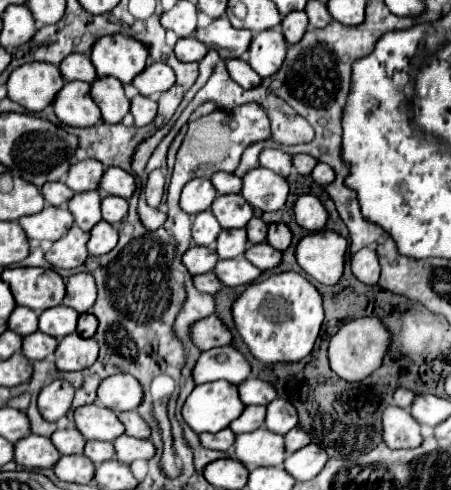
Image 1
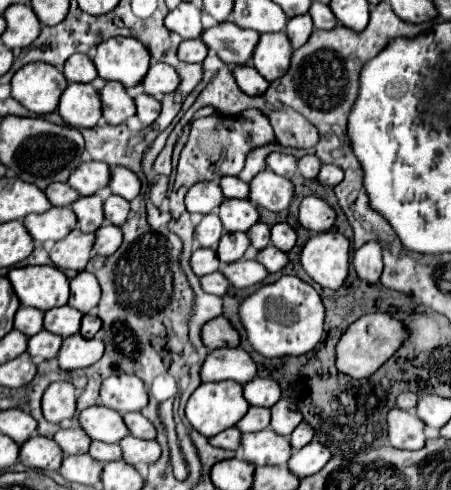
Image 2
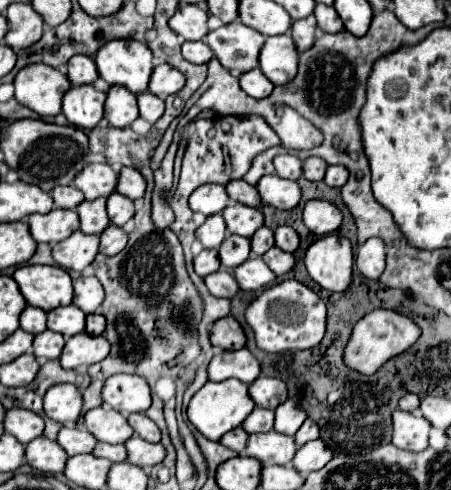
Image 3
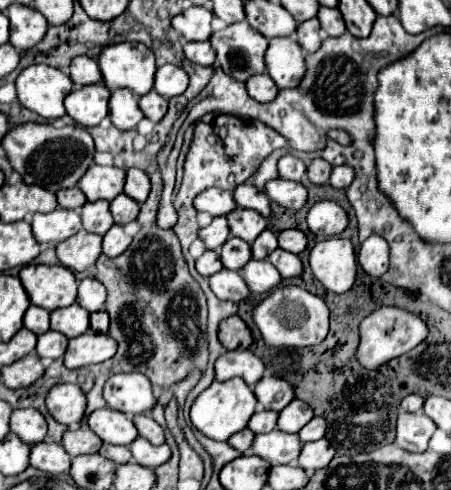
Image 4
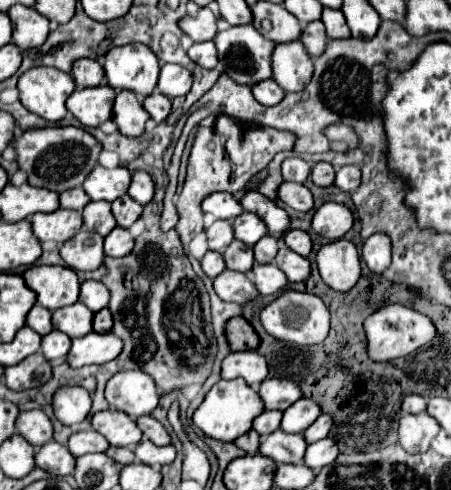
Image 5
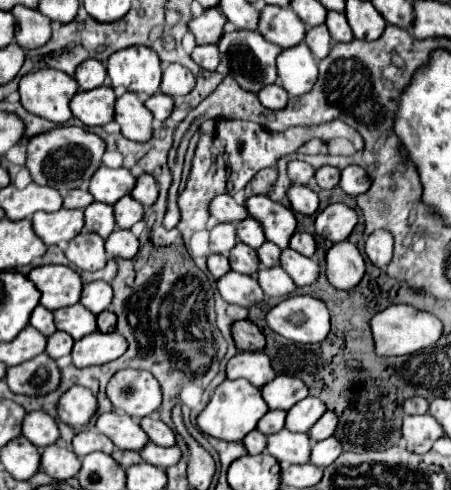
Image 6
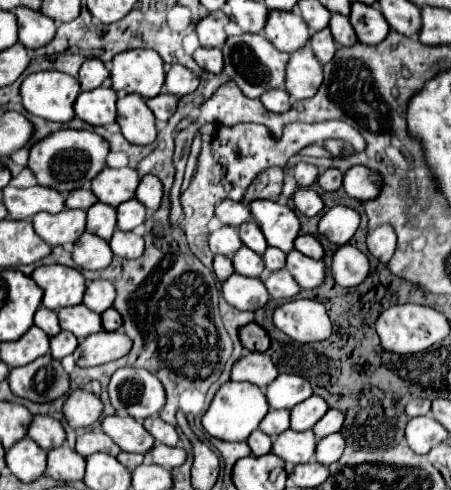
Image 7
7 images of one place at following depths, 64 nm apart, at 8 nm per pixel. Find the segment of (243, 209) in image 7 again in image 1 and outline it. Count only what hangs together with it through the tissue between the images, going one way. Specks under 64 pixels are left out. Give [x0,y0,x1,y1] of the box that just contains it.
[180,178,218,214]

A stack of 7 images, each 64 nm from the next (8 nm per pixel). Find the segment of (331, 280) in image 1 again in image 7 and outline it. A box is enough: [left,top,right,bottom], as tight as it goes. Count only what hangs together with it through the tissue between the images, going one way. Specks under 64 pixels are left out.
[332,244,370,286]

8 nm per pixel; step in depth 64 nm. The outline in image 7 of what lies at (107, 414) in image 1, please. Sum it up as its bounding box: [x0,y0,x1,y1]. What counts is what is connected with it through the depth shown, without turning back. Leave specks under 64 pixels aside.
[102,416,154,454]

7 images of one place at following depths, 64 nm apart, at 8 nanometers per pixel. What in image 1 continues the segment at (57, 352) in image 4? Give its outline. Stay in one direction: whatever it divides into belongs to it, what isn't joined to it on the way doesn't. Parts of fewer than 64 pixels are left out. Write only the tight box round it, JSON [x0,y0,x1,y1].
[22,330,58,362]

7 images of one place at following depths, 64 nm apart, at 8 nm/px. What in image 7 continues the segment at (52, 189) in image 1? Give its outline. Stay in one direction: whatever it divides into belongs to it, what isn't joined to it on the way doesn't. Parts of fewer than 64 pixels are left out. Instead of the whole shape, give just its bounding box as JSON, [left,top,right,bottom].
[66,190,98,210]

